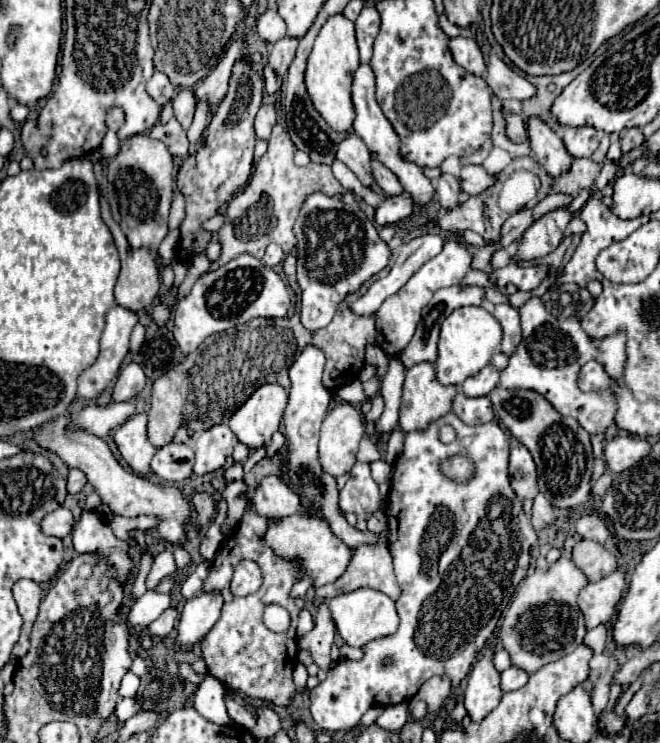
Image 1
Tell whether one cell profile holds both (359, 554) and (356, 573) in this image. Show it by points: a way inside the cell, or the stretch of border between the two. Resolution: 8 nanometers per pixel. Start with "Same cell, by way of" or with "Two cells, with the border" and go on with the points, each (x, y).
Same cell, by way of (360, 565)

